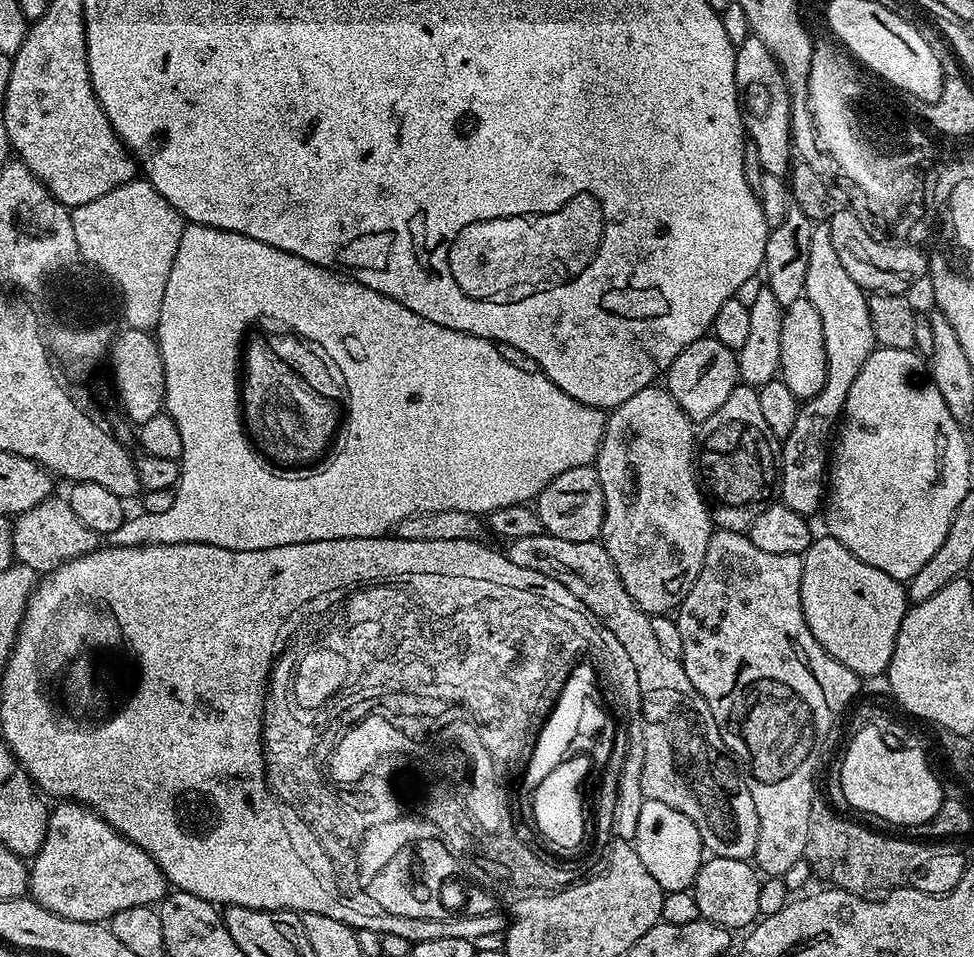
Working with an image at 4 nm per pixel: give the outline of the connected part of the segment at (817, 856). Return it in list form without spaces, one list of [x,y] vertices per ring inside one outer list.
[[[822,796],[812,799],[804,857],[811,873],[833,887],[867,896],[891,891],[901,887],[915,867],[940,851],[939,843],[904,840],[876,832],[836,814]]]

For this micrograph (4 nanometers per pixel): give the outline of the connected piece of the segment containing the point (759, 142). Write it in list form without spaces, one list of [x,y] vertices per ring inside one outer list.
[[[749,34],[740,47],[737,47],[734,82],[744,130],[747,139],[752,140],[758,149],[764,174],[787,177],[794,163],[790,93],[780,72],[779,59],[770,54],[770,50],[766,50],[766,46],[757,36]]]

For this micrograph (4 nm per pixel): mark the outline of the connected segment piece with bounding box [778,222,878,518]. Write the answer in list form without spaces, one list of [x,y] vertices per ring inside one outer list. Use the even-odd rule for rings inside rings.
[[[827,222],[817,223],[812,230],[810,266],[806,270],[804,296],[812,303],[814,310],[818,310],[818,318],[822,318],[822,338],[826,350],[826,382],[822,390],[818,390],[818,394],[801,403],[798,418],[794,418],[794,430],[790,430],[790,434],[783,437],[782,447],[778,453],[780,475],[778,496],[790,510],[802,514],[805,518],[812,518],[819,508],[821,511],[826,500],[826,473],[830,468],[830,445],[844,414],[846,394],[850,394],[850,386],[854,386],[854,378],[858,378],[858,370],[866,366],[866,358],[870,358],[870,354],[878,347],[874,338],[874,326],[870,322],[868,296],[842,267],[838,253],[834,251],[834,241],[830,239],[830,226]]]

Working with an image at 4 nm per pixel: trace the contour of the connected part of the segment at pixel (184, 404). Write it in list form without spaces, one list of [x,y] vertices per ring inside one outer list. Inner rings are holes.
[[[185,223],[182,236],[178,243],[178,252],[166,281],[166,292],[162,299],[162,308],[158,324],[154,331],[160,344],[160,353],[166,374],[166,390],[164,391],[164,408],[169,416],[178,424],[178,434],[182,434],[182,454],[179,458],[180,479],[175,485],[174,506],[162,514],[146,514],[141,511],[137,516],[129,515],[110,534],[113,545],[121,544],[209,544],[222,546],[226,550],[266,550],[274,546],[290,546],[298,542],[311,540],[341,540],[342,538],[370,538],[383,536],[395,524],[410,518],[414,514],[422,514],[430,510],[462,510],[487,514],[502,506],[527,504],[535,501],[541,490],[558,474],[566,474],[566,470],[574,470],[574,466],[586,466],[595,461],[600,443],[604,437],[606,416],[601,409],[586,406],[570,394],[566,394],[543,372],[527,373],[518,370],[502,358],[496,349],[496,344],[483,340],[458,330],[450,330],[446,326],[438,326],[430,322],[430,318],[422,318],[422,314],[414,314],[414,310],[406,310],[402,302],[394,302],[394,298],[386,298],[386,294],[378,294],[378,290],[370,290],[370,286],[361,284],[359,279],[347,280],[347,275],[332,268],[323,268],[314,262],[306,262],[306,258],[298,258],[294,254],[286,254],[286,250],[278,250],[266,242],[258,242],[258,238],[246,238],[246,234],[234,234],[230,230],[211,228],[205,224]],[[252,316],[276,316],[292,324],[292,328],[300,328],[300,332],[311,334],[340,364],[344,376],[348,376],[348,388],[352,392],[352,420],[348,420],[348,444],[344,444],[344,452],[340,452],[340,460],[324,472],[324,476],[312,476],[312,480],[276,480],[276,476],[268,476],[256,460],[252,460],[252,452],[244,448],[244,440],[240,440],[240,424],[236,424],[236,388],[232,388],[232,364],[236,364],[236,340],[240,337],[240,328],[244,328]]]

